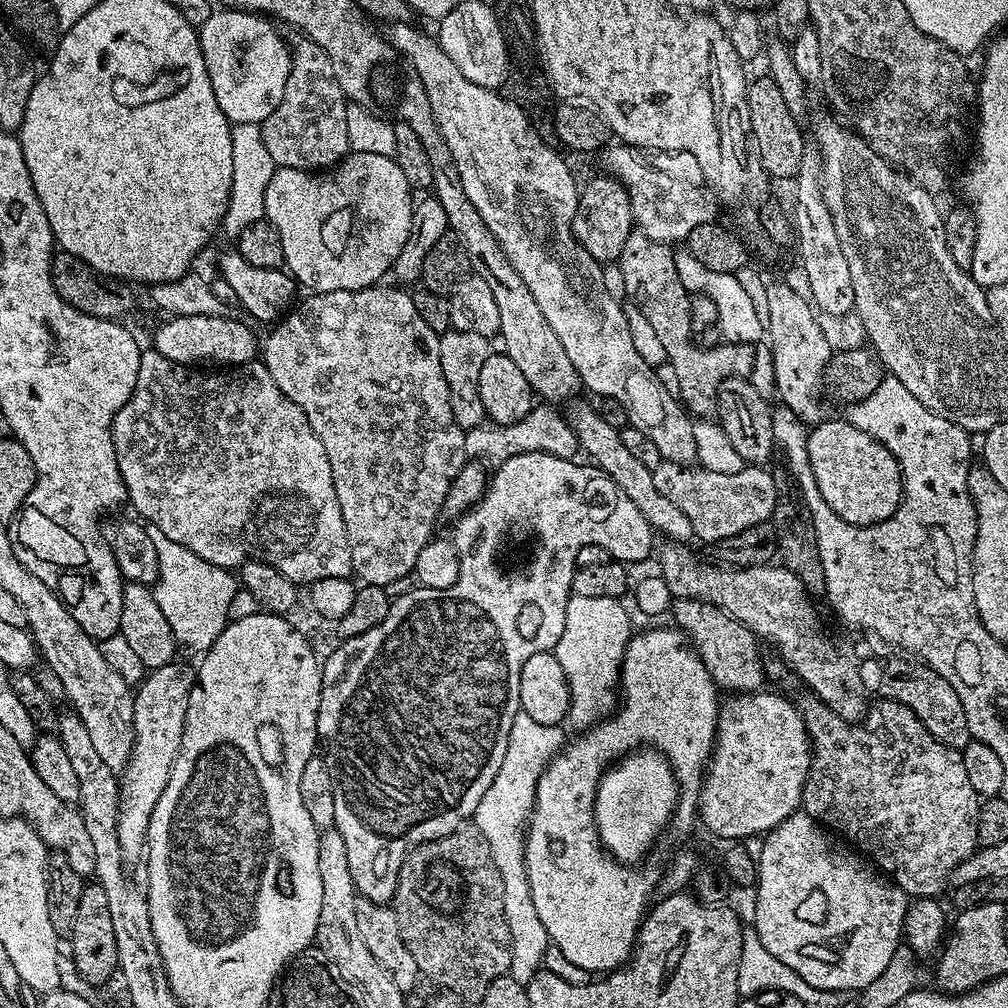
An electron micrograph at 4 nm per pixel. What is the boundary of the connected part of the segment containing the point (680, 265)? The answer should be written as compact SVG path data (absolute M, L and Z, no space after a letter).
M687 250L677 251L674 255L674 270L678 270L678 278L682 278L682 286L690 294L701 292L712 303L716 311L716 320L720 323L720 332L725 336L727 343L732 346L756 346L759 340L766 336L766 320L760 316L757 301L752 300L750 293L744 289L741 278L734 272L719 272L718 270L706 270L694 254Z

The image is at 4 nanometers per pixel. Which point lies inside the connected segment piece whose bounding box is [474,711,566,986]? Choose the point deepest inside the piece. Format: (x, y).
(502, 816)

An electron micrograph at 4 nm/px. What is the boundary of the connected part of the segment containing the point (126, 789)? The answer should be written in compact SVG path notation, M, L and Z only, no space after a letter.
M173 662L161 668L151 669L140 681L134 695L134 746L119 777L120 809L118 810L118 846L122 850L125 865L132 866L135 860L143 861L148 846L148 827L150 814L166 790L170 770L176 761L176 755L182 742L186 706L190 698L192 685L196 683L193 665Z

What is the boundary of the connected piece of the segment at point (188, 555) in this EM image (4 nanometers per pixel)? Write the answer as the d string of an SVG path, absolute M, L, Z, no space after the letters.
M149 527L150 539L157 551L158 570L155 583L151 585L152 597L158 602L166 622L170 622L177 645L193 648L197 654L207 652L208 647L222 634L229 624L230 601L238 587L238 580L227 568L208 564L194 550L178 546L162 530Z

